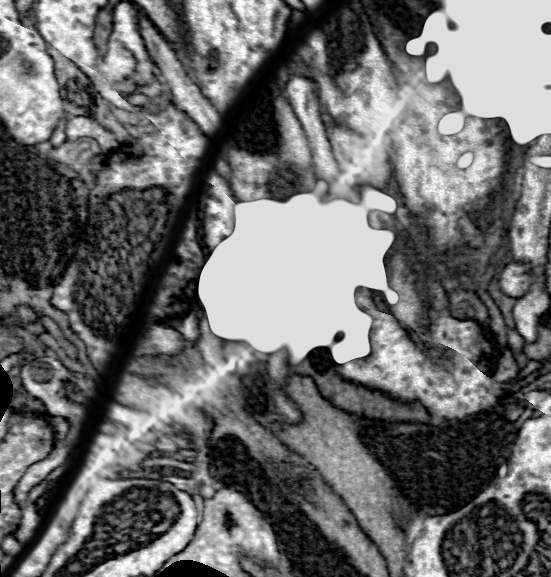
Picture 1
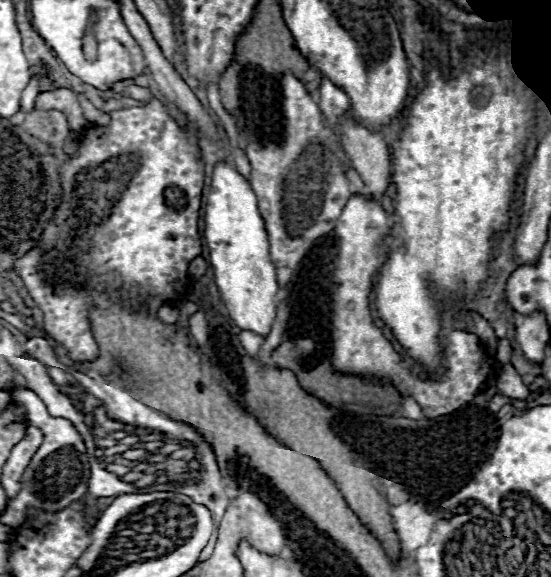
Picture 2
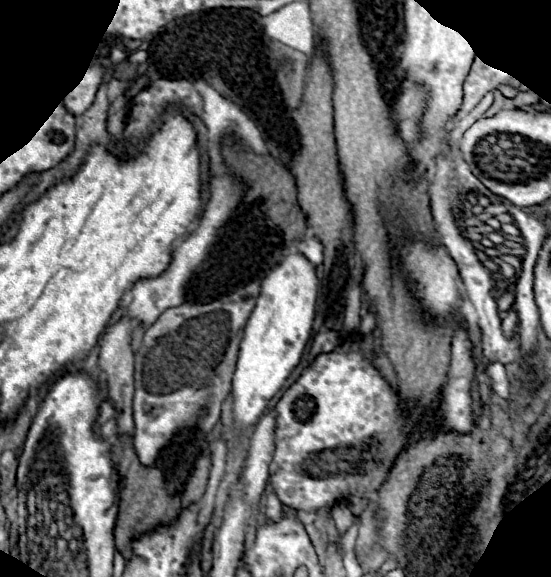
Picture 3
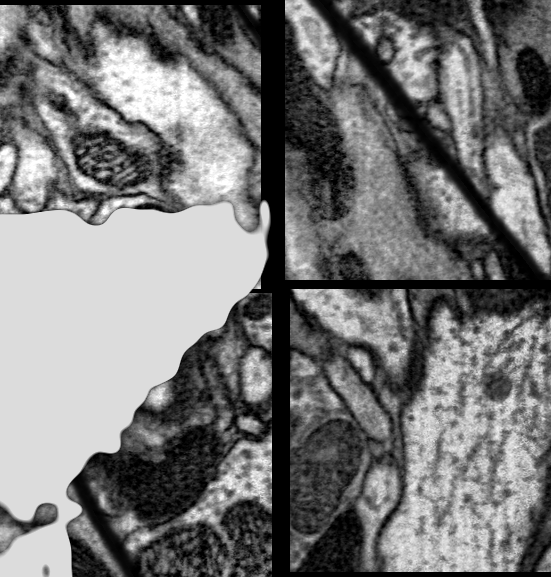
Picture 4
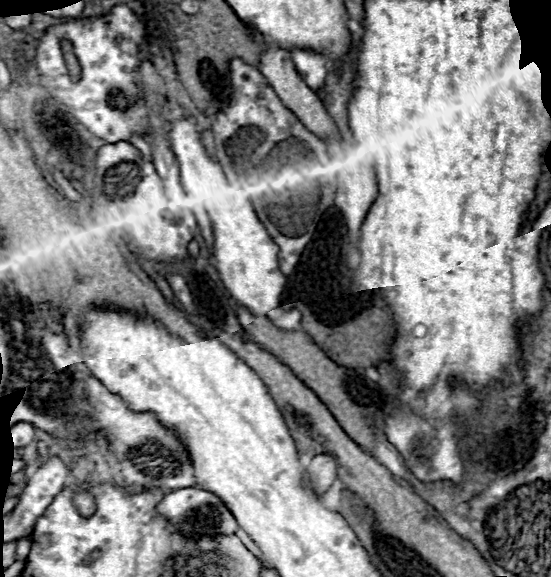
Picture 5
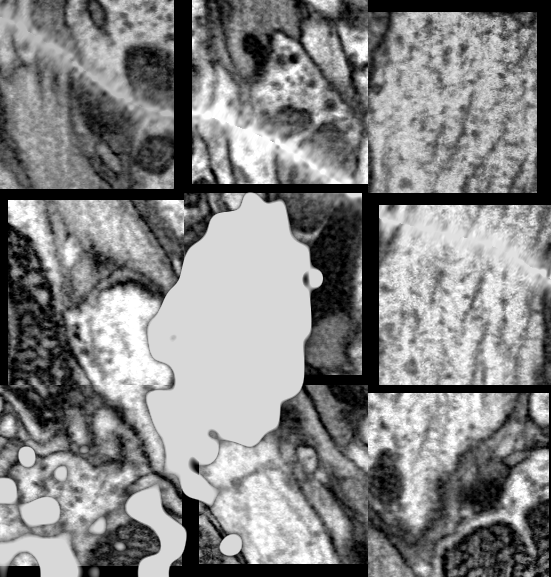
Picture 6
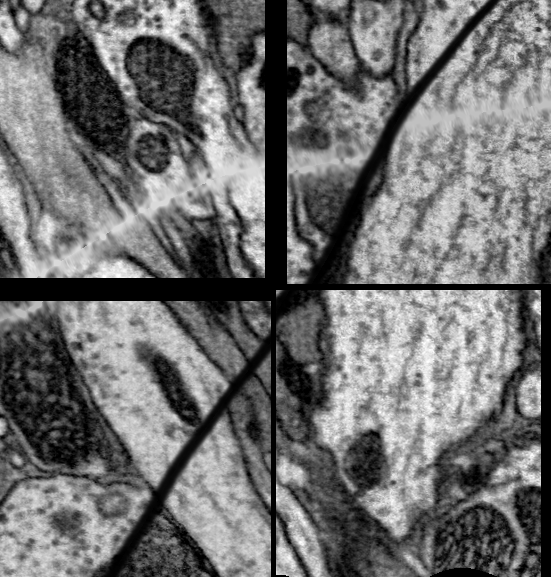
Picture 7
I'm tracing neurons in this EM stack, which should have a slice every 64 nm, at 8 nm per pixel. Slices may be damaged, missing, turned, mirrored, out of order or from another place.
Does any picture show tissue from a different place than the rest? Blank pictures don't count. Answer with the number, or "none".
none

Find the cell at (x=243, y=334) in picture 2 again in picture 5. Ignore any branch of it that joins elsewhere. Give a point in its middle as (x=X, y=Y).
(x=290, y=319)

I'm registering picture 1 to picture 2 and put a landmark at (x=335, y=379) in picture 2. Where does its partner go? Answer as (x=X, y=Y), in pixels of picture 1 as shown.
(x=351, y=380)

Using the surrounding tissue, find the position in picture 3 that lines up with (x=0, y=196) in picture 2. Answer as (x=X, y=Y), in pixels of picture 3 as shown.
(x=452, y=503)

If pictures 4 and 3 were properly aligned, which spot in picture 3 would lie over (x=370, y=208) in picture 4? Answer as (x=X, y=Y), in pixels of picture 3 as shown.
(x=421, y=449)

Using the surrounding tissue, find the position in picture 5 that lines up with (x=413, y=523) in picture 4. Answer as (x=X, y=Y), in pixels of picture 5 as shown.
(x=397, y=220)

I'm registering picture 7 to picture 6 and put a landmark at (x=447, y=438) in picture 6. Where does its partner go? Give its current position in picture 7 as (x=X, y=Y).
(x=430, y=420)

